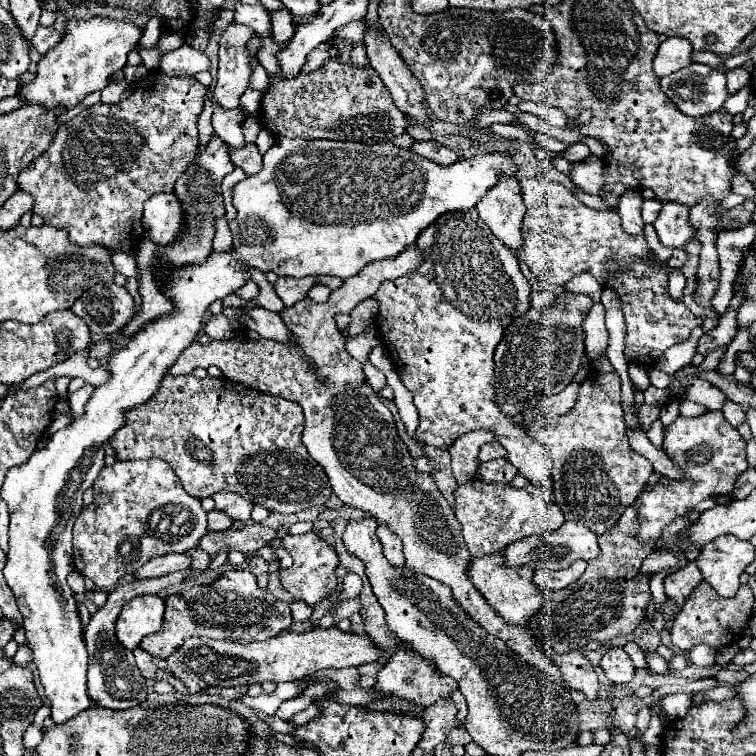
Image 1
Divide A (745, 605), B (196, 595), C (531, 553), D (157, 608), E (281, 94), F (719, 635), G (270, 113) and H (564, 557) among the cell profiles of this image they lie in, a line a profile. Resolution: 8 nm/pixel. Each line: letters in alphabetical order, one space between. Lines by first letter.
A F
B
C H
D
E G

